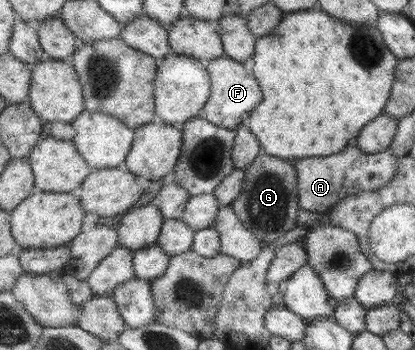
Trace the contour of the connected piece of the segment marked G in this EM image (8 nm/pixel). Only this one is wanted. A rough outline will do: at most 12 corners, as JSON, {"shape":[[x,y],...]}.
{"shape":[[262,151],[232,204],[265,245],[296,229],[294,162]]}

